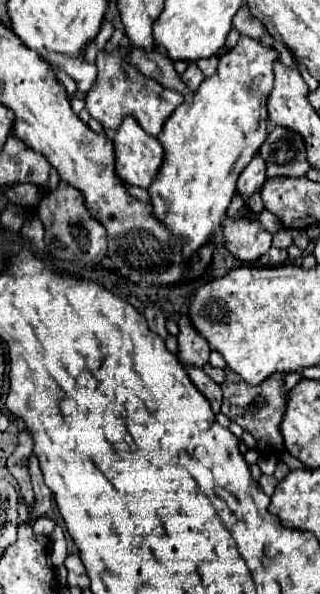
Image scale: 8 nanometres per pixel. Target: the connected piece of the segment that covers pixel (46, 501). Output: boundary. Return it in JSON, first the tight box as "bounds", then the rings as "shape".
{"bounds":[28,456,52,522],"shape":[[[30,456],[28,470],[30,470],[30,476],[32,476],[32,488],[34,488],[34,494],[36,494],[36,502],[30,508],[30,520],[34,522],[36,518],[44,516],[50,510],[50,506],[52,506],[52,492],[44,486],[44,478],[42,478],[40,468],[38,468],[38,458],[36,456]]]}

